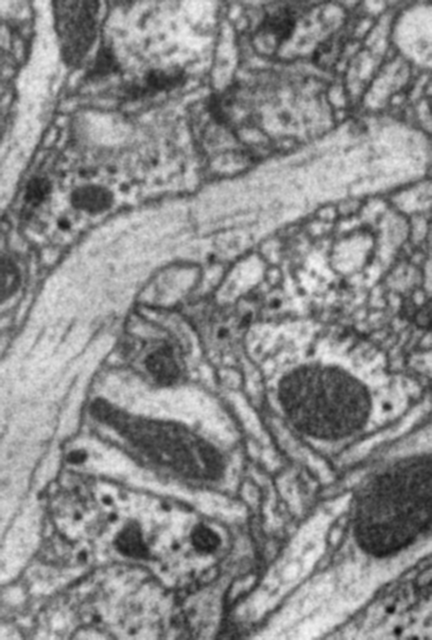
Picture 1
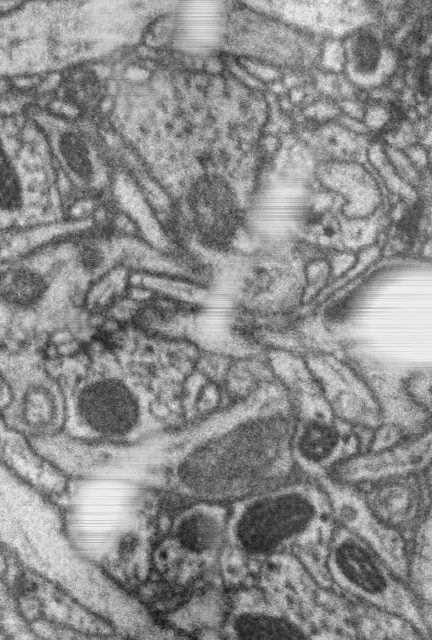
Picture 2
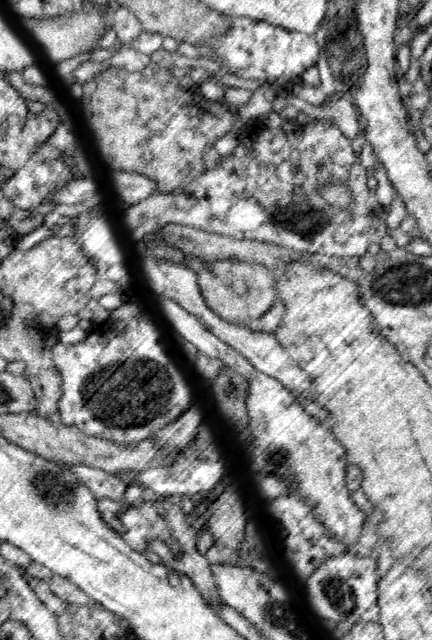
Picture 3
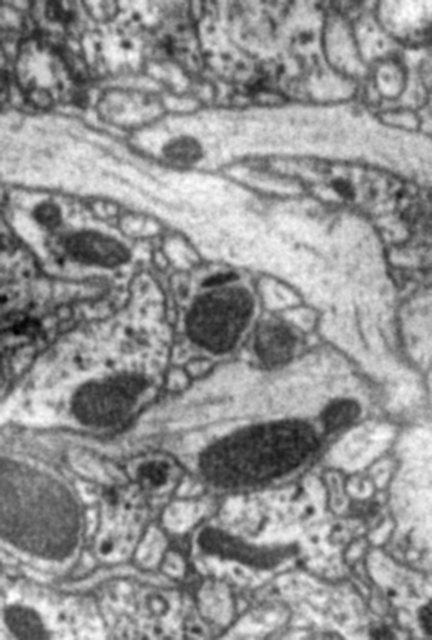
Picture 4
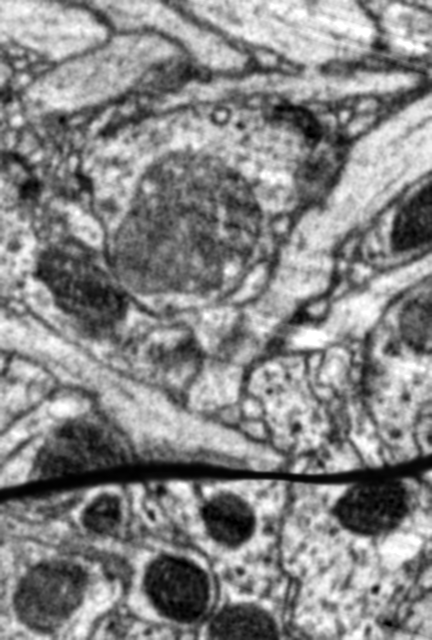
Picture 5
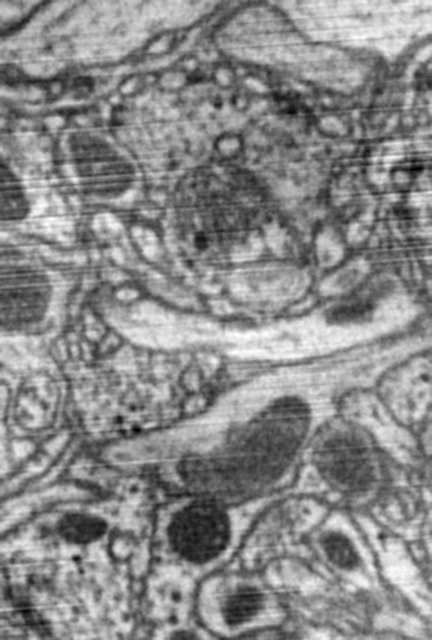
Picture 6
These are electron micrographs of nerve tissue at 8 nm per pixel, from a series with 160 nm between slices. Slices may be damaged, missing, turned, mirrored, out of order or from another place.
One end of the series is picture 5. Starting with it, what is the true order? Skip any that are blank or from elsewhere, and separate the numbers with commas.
5, 6, 2, 3, 1, 4

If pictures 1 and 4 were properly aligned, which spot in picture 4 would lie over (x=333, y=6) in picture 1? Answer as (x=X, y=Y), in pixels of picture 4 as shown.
(x=98, y=6)

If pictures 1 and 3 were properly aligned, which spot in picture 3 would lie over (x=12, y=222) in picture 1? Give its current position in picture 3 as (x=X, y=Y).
(x=405, y=230)

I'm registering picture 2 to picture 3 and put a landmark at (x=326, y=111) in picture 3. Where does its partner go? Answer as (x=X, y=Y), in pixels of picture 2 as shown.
(x=341, y=102)

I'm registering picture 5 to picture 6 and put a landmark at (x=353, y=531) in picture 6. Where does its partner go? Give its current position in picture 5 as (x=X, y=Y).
(x=75, y=511)

